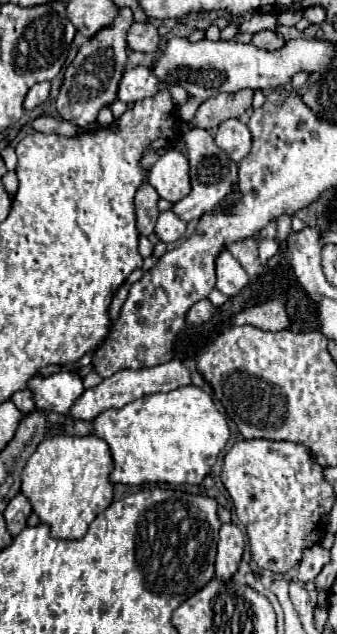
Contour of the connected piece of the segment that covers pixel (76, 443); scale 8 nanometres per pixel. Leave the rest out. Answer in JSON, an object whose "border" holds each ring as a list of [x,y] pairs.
{"border":[[[45,437],[21,473],[21,493],[29,499],[39,519],[51,527],[53,537],[81,539],[91,521],[113,503],[113,485],[109,481],[111,467],[113,459],[109,447],[99,437]]]}

